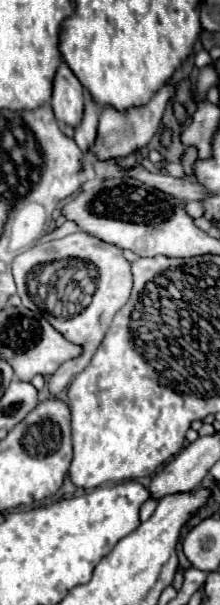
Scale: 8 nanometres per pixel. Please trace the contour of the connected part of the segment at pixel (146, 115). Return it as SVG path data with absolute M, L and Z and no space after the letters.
M163 85L145 107L131 107L129 111L117 111L115 107L103 107L101 119L99 119L97 141L91 149L91 153L99 159L123 159L129 153L135 153L143 145L147 145L151 141L151 137L155 137L155 133L159 133L159 129L161 129L161 117L163 117L163 111L165 111L169 99L173 97L173 91L175 89L171 85Z

